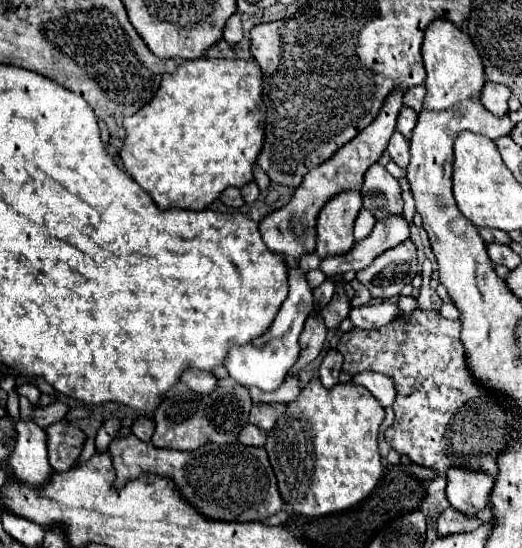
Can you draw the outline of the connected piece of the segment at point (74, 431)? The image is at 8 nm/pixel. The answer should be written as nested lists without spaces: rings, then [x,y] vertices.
[[[58,421],[46,429],[48,435],[48,459],[54,471],[68,471],[76,463],[82,445],[84,433],[78,425],[70,421]]]

